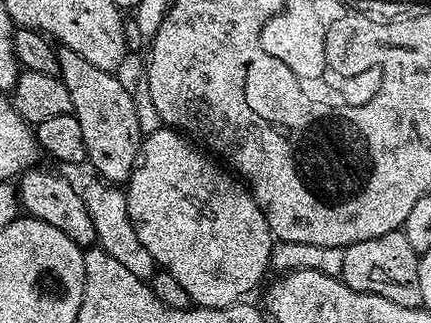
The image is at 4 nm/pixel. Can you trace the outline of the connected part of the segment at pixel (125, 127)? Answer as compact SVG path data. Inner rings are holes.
M60 46L57 51L59 57L59 78L62 79L65 89L69 89L69 97L71 98L71 109L73 114L77 117L77 121L81 125L81 133L85 136L85 149L87 150L86 162L92 163L95 166L95 171L100 180L106 181L112 185L126 184L127 180L131 177L131 170L134 169L135 163L139 159L139 149L141 140L144 138L145 132L139 128L139 118L137 117L137 105L135 104L135 97L132 88L127 88L121 80L118 79L118 74L106 71L105 69L97 69L97 65L89 65L89 61L85 61L85 57L81 57L77 53L73 53L73 49Z

